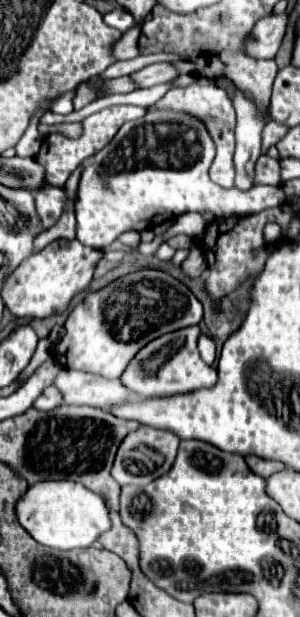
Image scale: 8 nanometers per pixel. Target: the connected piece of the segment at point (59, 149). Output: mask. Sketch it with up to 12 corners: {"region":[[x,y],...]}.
{"region":[[111,105],[81,121],[69,139],[47,135],[35,157],[49,185],[63,187],[69,175],[105,147],[125,121],[145,107]]}

